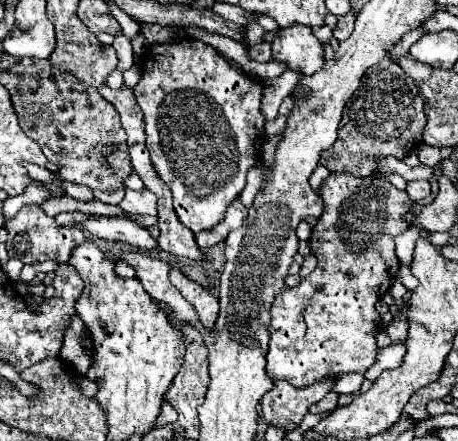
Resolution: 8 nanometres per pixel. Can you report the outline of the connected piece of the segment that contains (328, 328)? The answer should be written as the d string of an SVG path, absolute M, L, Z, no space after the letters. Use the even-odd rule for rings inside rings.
M346 172L330 174L320 186L320 198L324 202L324 212L310 236L310 248L318 258L318 266L296 288L284 288L284 292L276 294L270 308L266 372L272 376L272 380L288 380L298 388L314 384L330 374L366 372L374 364L378 350L374 328L380 320L374 304L384 296L384 292L388 292L390 282L400 268L394 238L408 230L404 216L414 208L410 196L394 188L386 178L358 178Z

